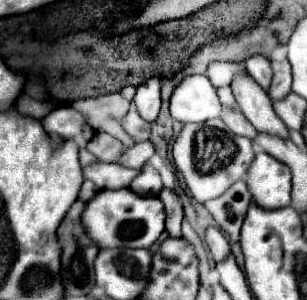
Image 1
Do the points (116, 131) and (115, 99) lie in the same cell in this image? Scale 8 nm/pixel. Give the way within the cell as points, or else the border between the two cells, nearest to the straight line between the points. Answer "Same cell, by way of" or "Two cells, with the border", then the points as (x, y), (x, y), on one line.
Same cell, by way of (107, 122)

